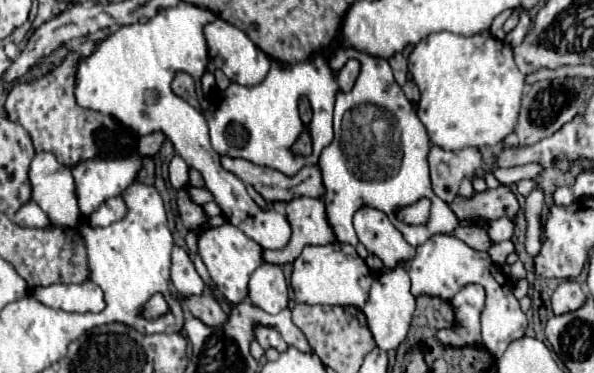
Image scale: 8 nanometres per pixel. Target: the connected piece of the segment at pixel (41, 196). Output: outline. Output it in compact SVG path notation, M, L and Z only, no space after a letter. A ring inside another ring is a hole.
M37 152L31 166L29 166L29 180L31 180L31 198L39 204L39 208L49 216L53 226L77 226L81 220L77 198L75 198L75 182L69 168L63 168L49 152Z

